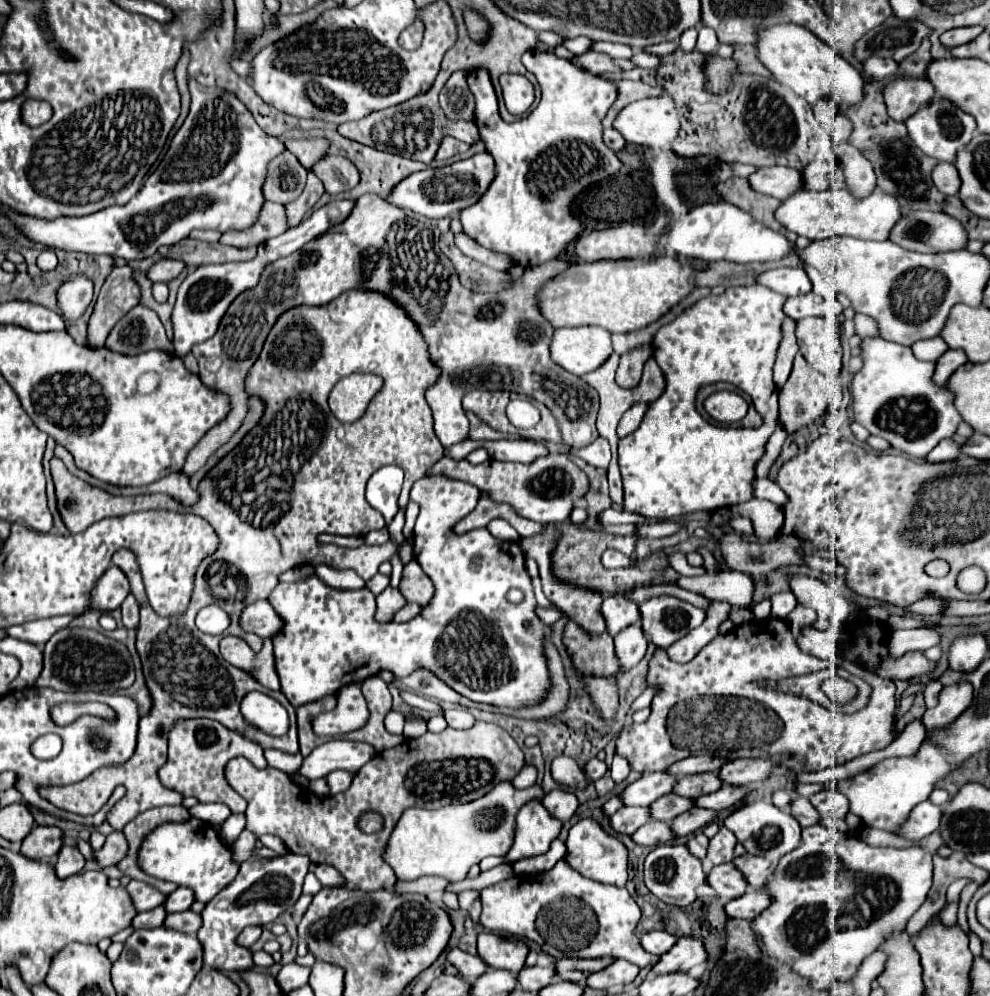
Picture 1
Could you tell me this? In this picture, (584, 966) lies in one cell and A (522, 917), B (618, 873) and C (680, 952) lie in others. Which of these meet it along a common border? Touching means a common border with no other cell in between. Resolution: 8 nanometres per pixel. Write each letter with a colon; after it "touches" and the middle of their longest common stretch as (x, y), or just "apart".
A: touches (586, 958)
B: apart
C: apart

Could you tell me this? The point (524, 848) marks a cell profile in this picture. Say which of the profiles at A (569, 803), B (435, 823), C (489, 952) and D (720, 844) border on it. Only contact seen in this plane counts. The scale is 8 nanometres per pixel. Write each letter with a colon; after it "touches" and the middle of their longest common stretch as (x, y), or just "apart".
A: touches (550, 814)
B: touches (516, 822)
C: apart
D: apart

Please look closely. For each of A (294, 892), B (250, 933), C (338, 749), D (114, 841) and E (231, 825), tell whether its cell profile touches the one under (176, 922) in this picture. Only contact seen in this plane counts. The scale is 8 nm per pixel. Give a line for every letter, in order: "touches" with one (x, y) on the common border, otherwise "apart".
A: touches (201, 925)
B: apart
C: apart
D: apart
E: apart

